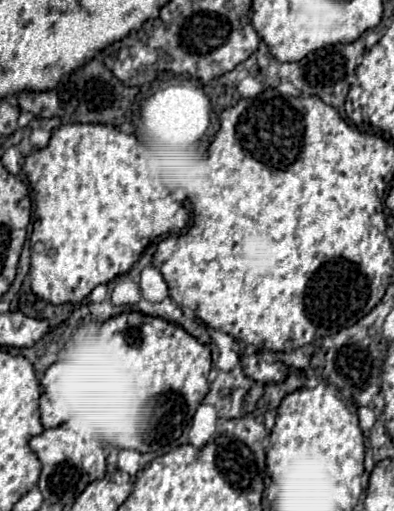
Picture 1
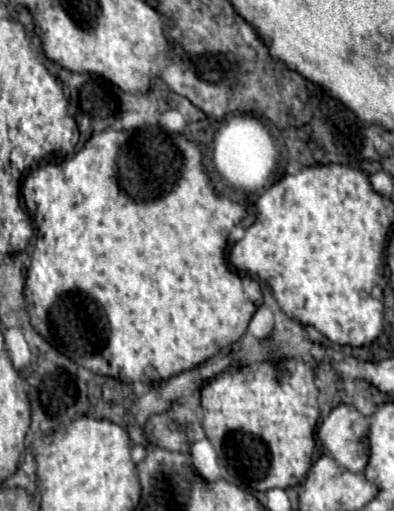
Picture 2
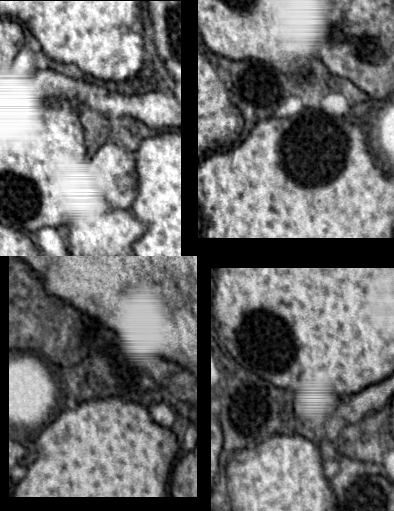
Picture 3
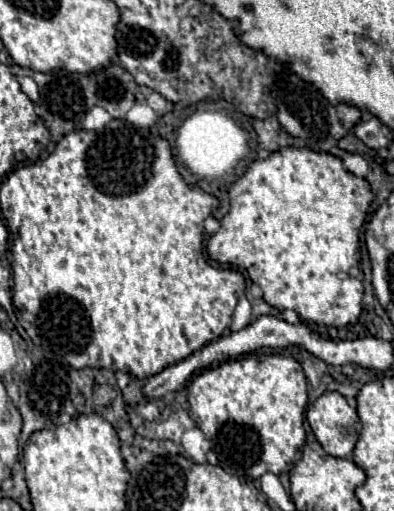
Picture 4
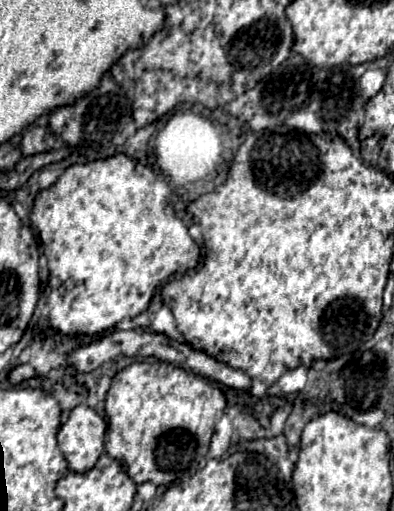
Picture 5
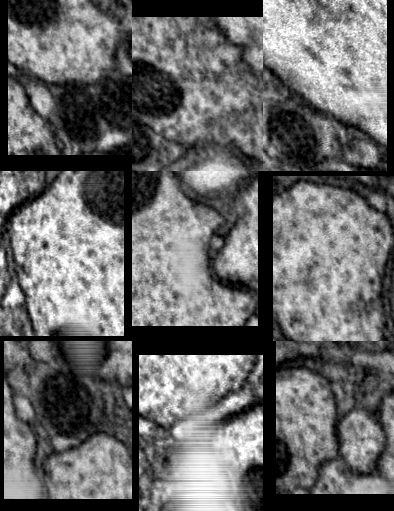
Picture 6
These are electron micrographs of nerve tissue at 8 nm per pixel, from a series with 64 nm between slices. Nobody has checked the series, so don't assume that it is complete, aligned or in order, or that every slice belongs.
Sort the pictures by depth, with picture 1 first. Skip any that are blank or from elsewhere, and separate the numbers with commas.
1, 2, 3, 4, 5, 6

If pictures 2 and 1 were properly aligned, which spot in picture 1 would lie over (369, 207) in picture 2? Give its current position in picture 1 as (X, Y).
(51, 164)

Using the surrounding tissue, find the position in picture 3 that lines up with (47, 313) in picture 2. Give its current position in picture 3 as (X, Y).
(234, 332)

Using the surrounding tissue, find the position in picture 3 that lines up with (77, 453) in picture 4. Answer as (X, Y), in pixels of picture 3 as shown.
(277, 471)

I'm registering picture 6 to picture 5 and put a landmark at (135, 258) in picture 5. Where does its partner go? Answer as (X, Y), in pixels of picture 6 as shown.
(294, 285)

